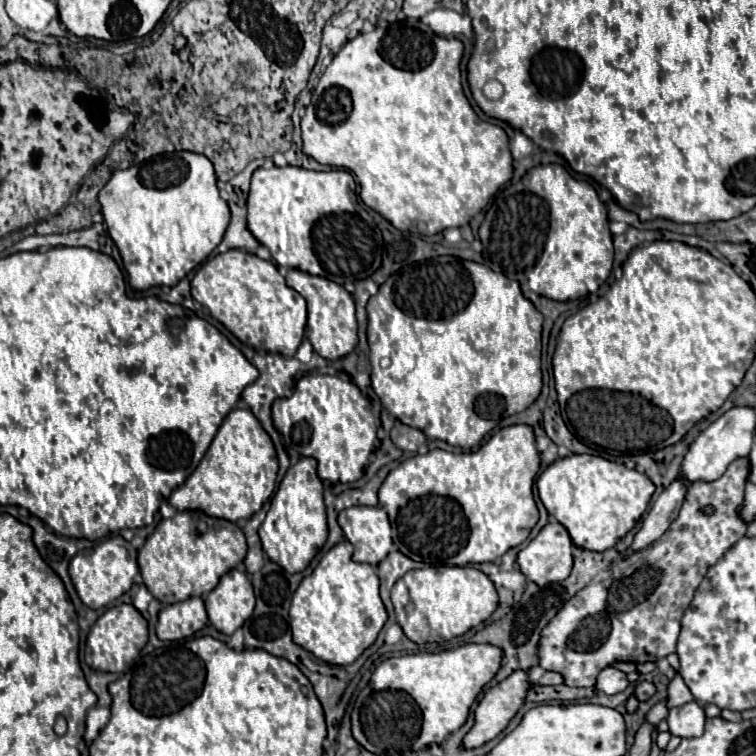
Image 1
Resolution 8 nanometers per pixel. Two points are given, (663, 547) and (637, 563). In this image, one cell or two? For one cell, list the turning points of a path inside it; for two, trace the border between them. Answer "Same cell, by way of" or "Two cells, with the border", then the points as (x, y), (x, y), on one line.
Same cell, by way of (650, 556)

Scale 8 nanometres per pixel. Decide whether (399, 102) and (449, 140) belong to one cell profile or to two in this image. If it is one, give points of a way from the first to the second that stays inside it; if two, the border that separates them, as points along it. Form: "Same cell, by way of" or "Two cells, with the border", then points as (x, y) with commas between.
Same cell, by way of (427, 125), (439, 128)

